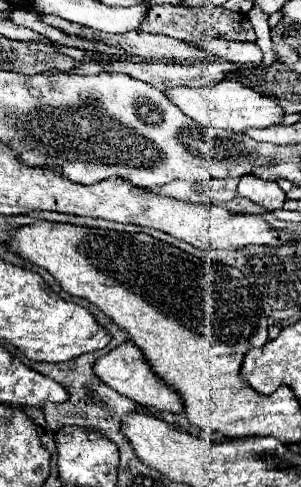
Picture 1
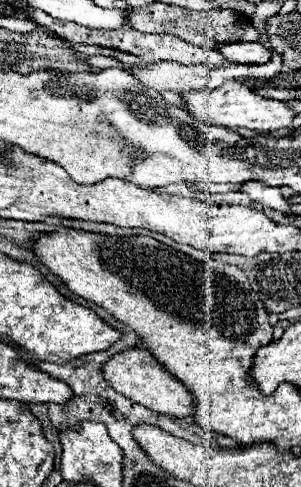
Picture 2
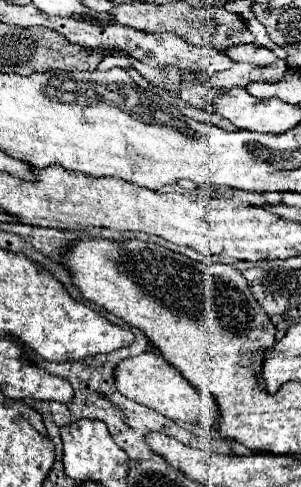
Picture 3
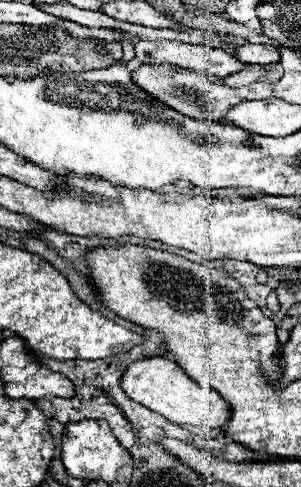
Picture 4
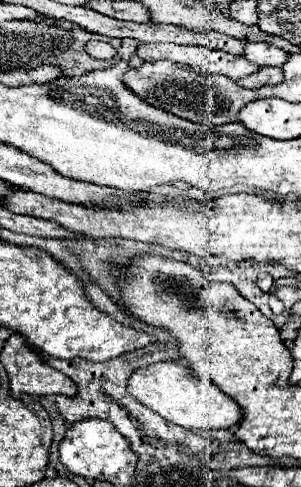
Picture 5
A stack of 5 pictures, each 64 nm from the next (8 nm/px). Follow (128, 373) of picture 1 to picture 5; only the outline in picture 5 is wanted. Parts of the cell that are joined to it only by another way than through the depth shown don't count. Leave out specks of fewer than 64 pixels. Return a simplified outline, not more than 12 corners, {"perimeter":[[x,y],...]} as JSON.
{"perimeter":[[182,362],[134,370],[128,392],[188,430],[236,426],[238,404]]}

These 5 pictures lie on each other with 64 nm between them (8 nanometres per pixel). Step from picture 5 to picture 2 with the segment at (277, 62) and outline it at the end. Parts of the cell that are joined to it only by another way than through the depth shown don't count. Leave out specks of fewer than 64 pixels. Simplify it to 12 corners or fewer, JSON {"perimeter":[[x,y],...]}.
{"perimeter":[[258,42],[220,44],[228,62],[264,64],[270,52]]}

